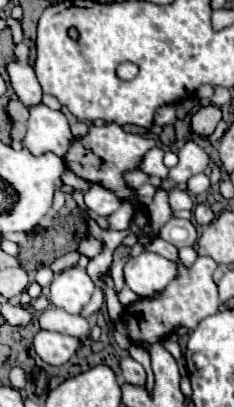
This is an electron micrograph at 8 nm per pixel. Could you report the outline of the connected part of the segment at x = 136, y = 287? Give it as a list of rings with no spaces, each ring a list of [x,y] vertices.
[[[143,251],[131,257],[125,265],[125,283],[139,297],[149,297],[155,291],[165,289],[177,277],[177,263],[157,253]]]

